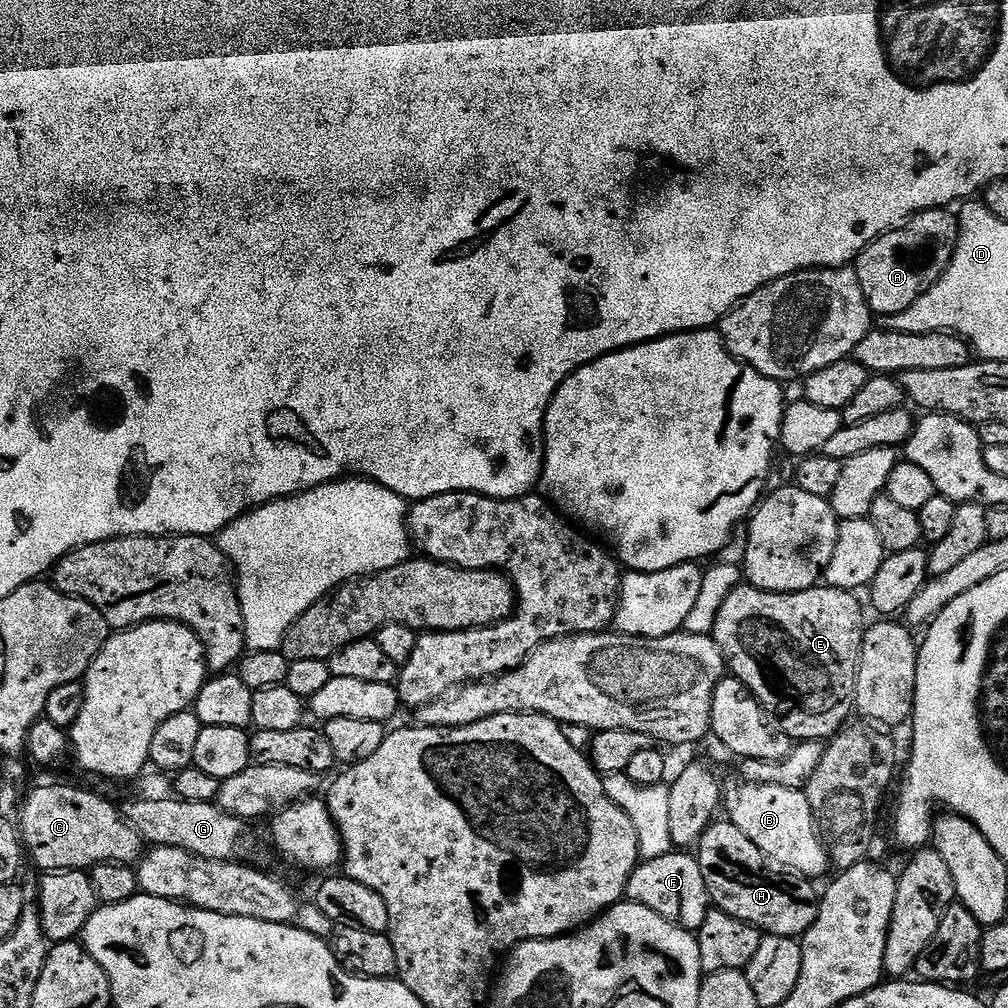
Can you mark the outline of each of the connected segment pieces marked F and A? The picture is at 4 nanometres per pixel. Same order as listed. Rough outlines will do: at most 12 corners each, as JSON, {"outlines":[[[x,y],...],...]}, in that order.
{"outlines":[[[644,860],[626,896],[699,933],[710,910],[700,861]],[[951,211],[917,212],[854,261],[877,316],[910,310],[956,253]]]}

